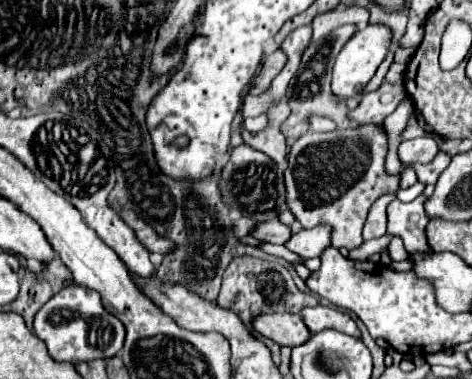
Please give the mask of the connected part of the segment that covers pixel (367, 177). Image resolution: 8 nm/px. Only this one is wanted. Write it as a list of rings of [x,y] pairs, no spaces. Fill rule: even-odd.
[[[360,125],[356,129],[336,129],[330,133],[306,133],[294,141],[290,147],[288,155],[288,169],[284,173],[284,183],[286,183],[286,203],[292,215],[300,221],[302,227],[316,227],[316,225],[328,225],[332,227],[332,247],[340,249],[354,249],[358,247],[362,239],[362,227],[368,215],[368,209],[372,203],[386,195],[386,193],[396,193],[398,191],[398,181],[404,169],[412,167],[418,175],[418,181],[424,185],[434,185],[438,175],[446,169],[451,161],[451,157],[440,151],[435,159],[428,164],[400,165],[400,173],[388,175],[386,171],[386,153],[388,153],[388,133],[384,125]]]

